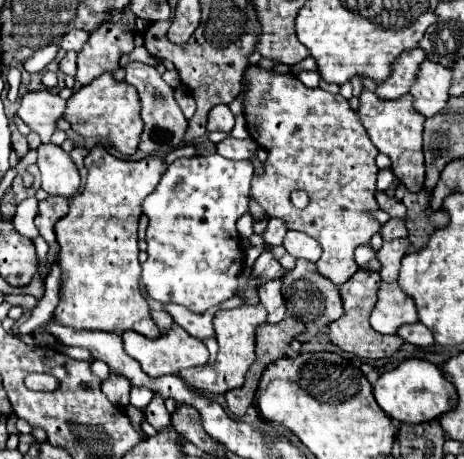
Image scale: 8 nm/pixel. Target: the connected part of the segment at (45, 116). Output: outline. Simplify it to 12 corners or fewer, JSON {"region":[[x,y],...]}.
{"region":[[48,90],[22,96],[18,118],[48,143],[66,100]]}

